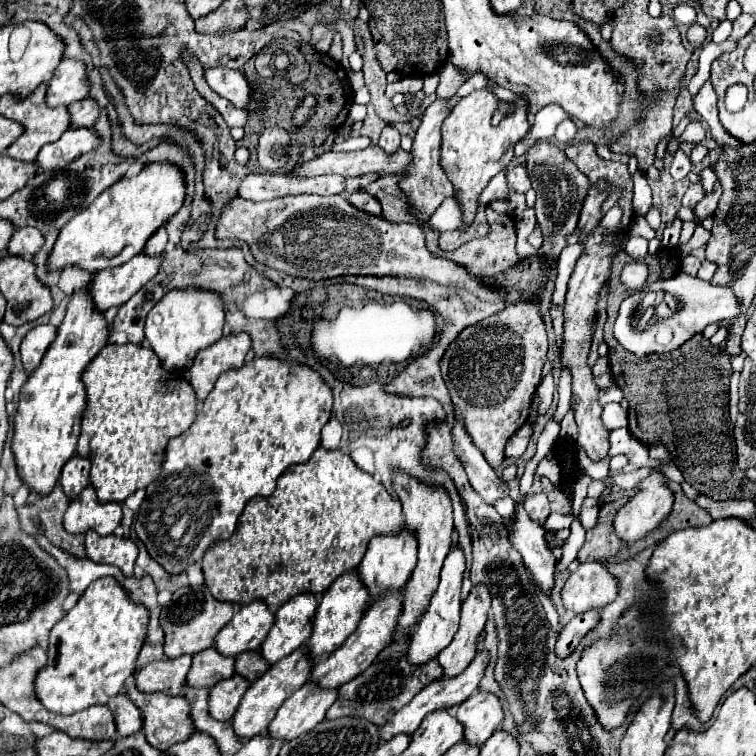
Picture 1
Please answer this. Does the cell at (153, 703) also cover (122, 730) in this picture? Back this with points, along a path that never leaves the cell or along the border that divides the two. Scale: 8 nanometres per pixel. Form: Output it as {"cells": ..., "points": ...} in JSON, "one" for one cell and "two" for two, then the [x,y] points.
{"cells":"two","points":[[125,693],[131,699],[131,702],[133,702],[133,704],[136,704],[137,708],[140,710],[142,716],[142,731]]}

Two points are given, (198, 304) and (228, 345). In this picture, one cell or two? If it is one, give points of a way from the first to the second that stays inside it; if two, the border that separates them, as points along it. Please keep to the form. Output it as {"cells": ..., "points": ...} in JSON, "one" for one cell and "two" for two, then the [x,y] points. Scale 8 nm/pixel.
{"cells":"two","points":[[185,373],[193,365],[193,362],[196,360],[197,354],[200,351],[204,351],[205,348],[210,348],[213,344],[216,344],[224,336]]}

